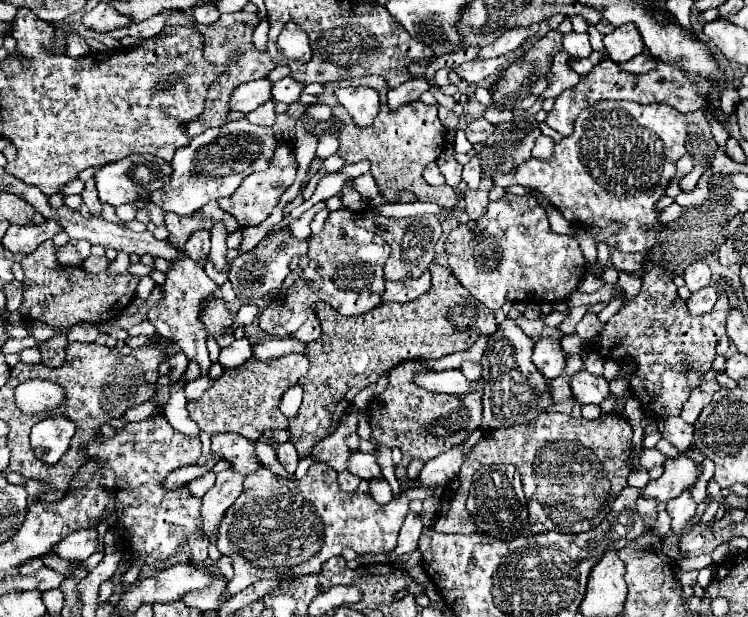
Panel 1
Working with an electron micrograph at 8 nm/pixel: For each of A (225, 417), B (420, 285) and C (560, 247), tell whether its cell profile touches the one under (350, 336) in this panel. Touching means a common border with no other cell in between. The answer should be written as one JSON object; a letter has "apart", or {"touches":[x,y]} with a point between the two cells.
{"A":{"touches":[308,370]},"B":{"touches":[417,297]},"C":{"touches":[470,292]}}

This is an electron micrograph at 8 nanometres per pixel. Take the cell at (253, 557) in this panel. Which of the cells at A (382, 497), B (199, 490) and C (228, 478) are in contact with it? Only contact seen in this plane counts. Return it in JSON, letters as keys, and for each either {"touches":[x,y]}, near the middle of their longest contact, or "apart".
{"A":{"touches":[379,503]},"B":"apart","C":{"touches":[229,507]}}

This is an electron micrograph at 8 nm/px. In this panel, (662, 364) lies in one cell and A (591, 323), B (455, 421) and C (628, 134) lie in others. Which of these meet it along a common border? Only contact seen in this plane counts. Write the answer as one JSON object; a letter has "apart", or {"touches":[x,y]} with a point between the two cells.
{"A":{"touches":[598,336]},"B":"apart","C":{"touches":[629,252]}}

